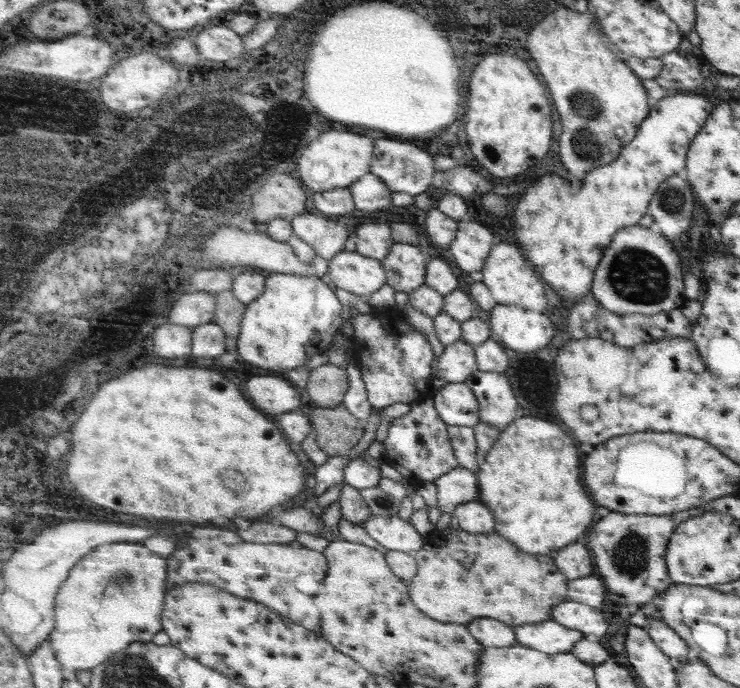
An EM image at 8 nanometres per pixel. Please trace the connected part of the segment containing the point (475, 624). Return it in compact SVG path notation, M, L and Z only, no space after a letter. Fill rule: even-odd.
M473 618L469 624L465 624L465 628L481 646L505 648L517 644L513 628L495 618Z

